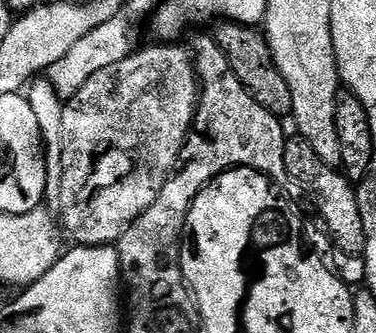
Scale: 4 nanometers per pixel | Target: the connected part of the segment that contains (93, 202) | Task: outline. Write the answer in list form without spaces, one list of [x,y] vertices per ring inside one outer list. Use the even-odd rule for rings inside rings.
[[[183,45],[155,46],[159,47],[147,47],[144,51],[142,49],[136,50],[134,54],[127,55],[123,61],[118,61],[117,64],[93,74],[93,77],[90,77],[89,81],[85,82],[85,85],[81,87],[74,97],[66,100],[63,108],[65,133],[63,134],[61,197],[57,207],[58,210],[63,210],[61,223],[66,234],[70,238],[72,235],[76,244],[85,247],[106,247],[118,244],[119,238],[129,229],[129,225],[133,225],[133,221],[137,221],[137,217],[141,217],[141,213],[145,213],[145,209],[149,209],[149,205],[153,205],[153,201],[157,201],[165,181],[178,164],[183,143],[187,140],[188,133],[191,132],[191,122],[195,119],[195,108],[199,106],[199,89],[201,86],[194,58],[190,50]]]

